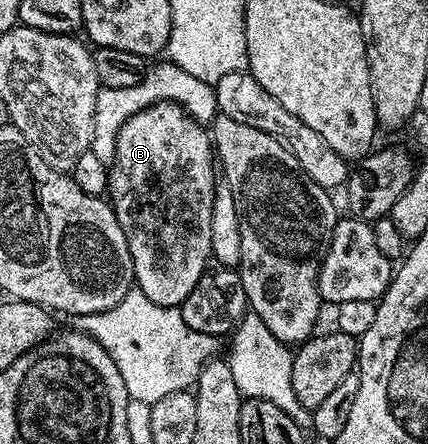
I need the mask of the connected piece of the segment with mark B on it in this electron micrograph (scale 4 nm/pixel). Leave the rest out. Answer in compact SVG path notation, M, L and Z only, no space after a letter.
M161 102L151 105L136 113L127 123L120 128L115 141L115 155L110 168L110 186L108 188L108 202L114 208L116 217L124 229L124 237L128 241L128 249L132 253L134 262L134 281L136 287L143 291L144 296L156 305L181 307L185 298L196 288L196 283L206 271L212 256L212 211L214 209L214 191L220 182L219 172L216 170L216 150L212 142L212 135L203 124L199 123L183 107L176 102Z

